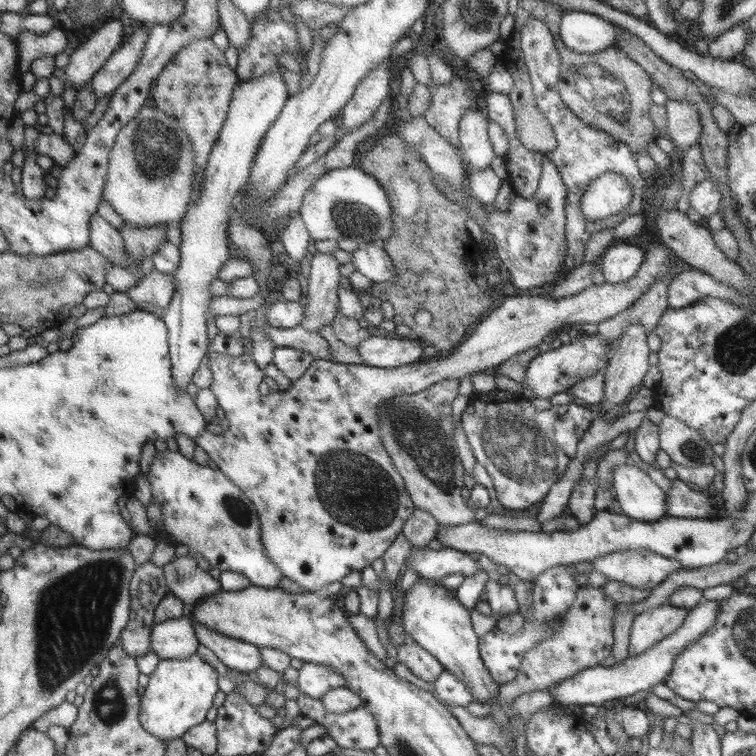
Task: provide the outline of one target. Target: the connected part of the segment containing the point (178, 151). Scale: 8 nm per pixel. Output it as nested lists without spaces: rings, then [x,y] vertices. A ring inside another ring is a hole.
[[[142,106],[118,132],[116,142],[110,151],[109,169],[103,197],[110,203],[126,224],[144,229],[160,223],[180,222],[191,205],[195,181],[195,152],[191,138],[183,132],[178,121],[155,106]]]

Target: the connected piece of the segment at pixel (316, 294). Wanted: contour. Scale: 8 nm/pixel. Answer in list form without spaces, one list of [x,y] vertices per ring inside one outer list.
[[[312,250],[306,260],[306,274],[309,289],[306,299],[306,316],[301,323],[302,328],[308,332],[320,332],[322,326],[332,324],[338,314],[340,300],[338,287],[340,287],[340,263],[332,253],[320,253]]]

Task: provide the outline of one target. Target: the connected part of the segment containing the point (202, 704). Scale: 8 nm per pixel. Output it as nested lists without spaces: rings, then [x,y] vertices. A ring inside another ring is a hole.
[[[197,654],[174,660],[160,659],[156,670],[149,674],[149,683],[141,696],[139,721],[144,730],[162,742],[183,738],[187,730],[207,720],[212,700],[219,690],[218,676],[217,670]]]

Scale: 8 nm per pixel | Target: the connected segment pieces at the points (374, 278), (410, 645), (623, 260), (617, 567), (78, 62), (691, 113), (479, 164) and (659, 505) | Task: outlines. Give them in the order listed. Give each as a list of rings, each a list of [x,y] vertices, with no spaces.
[[[368,243],[366,248],[358,247],[352,254],[351,262],[357,271],[371,282],[393,282],[397,278],[390,255],[384,249],[376,247],[374,243]]]
[[[413,641],[405,642],[397,648],[397,662],[402,662],[420,680],[434,683],[445,668],[442,663],[422,646]]]
[[[622,243],[609,247],[600,258],[599,265],[605,276],[605,282],[615,285],[634,277],[644,259],[645,251],[642,251],[642,248]]]
[[[617,550],[608,556],[591,560],[594,571],[605,574],[611,580],[624,582],[642,590],[652,590],[677,570],[685,566],[652,550]]]
[[[114,15],[108,21],[103,22],[94,31],[84,44],[77,47],[69,56],[70,62],[66,66],[65,73],[67,79],[75,86],[75,89],[88,84],[93,76],[101,70],[104,63],[110,58],[110,55],[126,40],[128,35],[124,35],[122,23],[117,15]]]
[[[668,99],[665,103],[669,136],[674,146],[689,149],[702,134],[701,112],[688,100]]]
[[[468,111],[460,118],[461,153],[472,164],[473,172],[488,168],[495,155],[486,130],[488,121],[486,113],[481,111]]]
[[[625,462],[613,467],[613,490],[622,513],[639,521],[657,521],[667,515],[667,498],[639,463]]]

